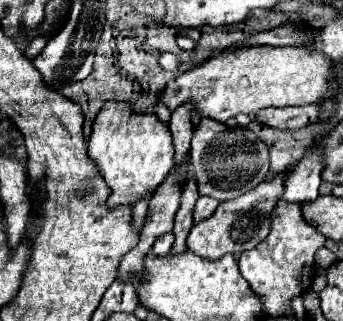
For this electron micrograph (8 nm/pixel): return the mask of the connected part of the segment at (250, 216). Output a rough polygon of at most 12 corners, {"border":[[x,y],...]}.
{"border":[[285,174],[191,228],[189,252],[241,254],[269,234]]}

